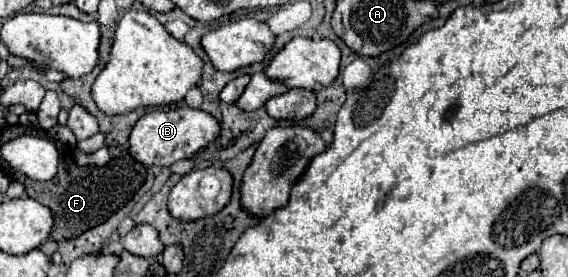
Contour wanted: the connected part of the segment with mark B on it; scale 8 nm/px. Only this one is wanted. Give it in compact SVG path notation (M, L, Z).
M179 107L179 109L153 109L151 113L143 115L131 135L129 135L129 155L149 167L149 165L161 165L161 167L171 167L173 163L193 157L201 147L205 147L207 143L211 143L219 133L219 123L215 117L211 117L209 113L201 111L201 109L191 109L191 107Z

